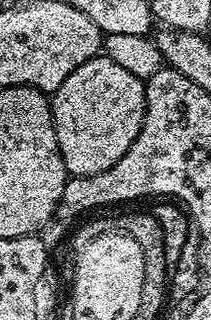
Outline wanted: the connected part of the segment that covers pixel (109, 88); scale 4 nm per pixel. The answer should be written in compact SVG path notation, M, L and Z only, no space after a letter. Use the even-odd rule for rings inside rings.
M98 54L94 59L82 62L82 66L78 66L78 70L74 70L74 74L70 74L70 78L66 78L66 82L62 82L62 86L51 93L52 121L58 138L58 150L69 177L102 174L102 170L110 170L110 166L114 166L118 158L130 150L144 121L144 85L145 81L122 70L118 62L110 62L108 56Z

